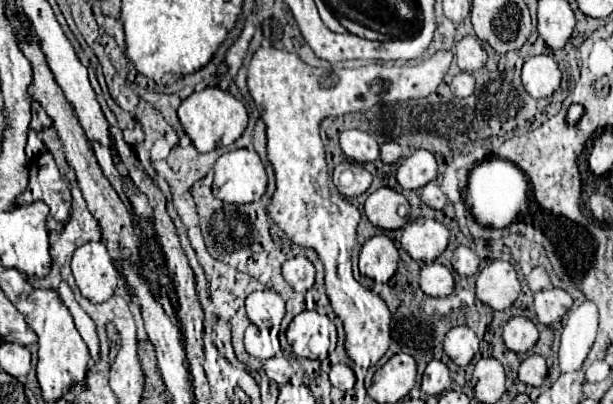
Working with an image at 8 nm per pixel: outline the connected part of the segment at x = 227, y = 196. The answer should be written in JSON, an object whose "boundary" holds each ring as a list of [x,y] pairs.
{"boundary":[[[255,150],[225,152],[213,166],[213,194],[233,204],[259,202],[267,188],[267,174]]]}

